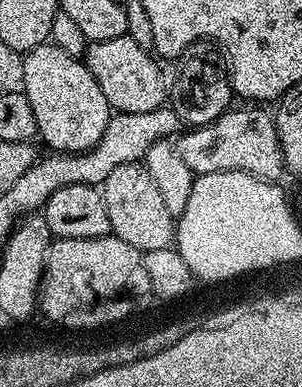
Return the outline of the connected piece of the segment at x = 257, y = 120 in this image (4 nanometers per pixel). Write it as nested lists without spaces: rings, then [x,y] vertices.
[[[262,107],[246,108],[250,109],[231,108],[206,125],[187,128],[177,138],[176,144],[180,156],[184,159],[184,163],[188,163],[188,167],[195,175],[240,171],[251,173],[252,176],[260,177],[264,181],[279,180],[278,176],[284,173],[284,166],[278,128],[273,116],[269,112],[266,114],[262,110],[265,108]]]

